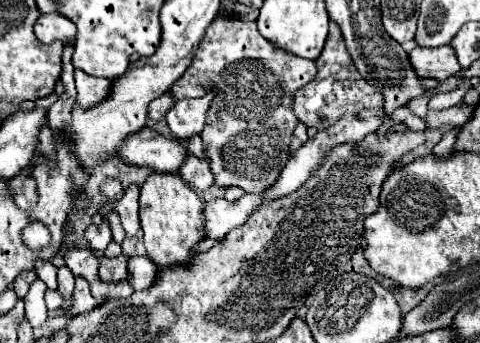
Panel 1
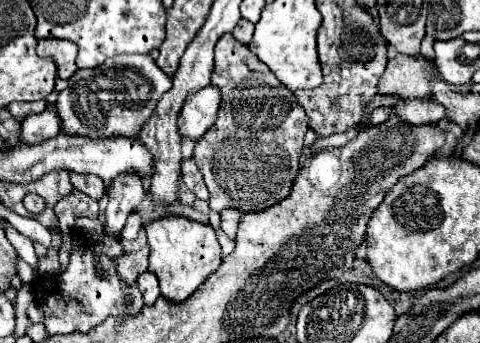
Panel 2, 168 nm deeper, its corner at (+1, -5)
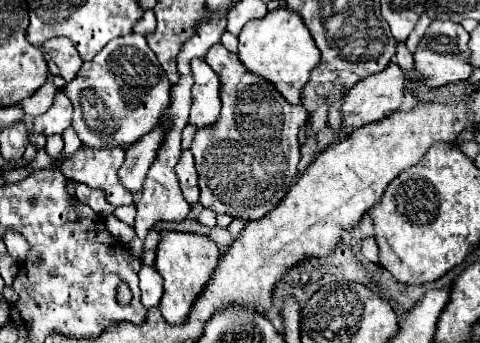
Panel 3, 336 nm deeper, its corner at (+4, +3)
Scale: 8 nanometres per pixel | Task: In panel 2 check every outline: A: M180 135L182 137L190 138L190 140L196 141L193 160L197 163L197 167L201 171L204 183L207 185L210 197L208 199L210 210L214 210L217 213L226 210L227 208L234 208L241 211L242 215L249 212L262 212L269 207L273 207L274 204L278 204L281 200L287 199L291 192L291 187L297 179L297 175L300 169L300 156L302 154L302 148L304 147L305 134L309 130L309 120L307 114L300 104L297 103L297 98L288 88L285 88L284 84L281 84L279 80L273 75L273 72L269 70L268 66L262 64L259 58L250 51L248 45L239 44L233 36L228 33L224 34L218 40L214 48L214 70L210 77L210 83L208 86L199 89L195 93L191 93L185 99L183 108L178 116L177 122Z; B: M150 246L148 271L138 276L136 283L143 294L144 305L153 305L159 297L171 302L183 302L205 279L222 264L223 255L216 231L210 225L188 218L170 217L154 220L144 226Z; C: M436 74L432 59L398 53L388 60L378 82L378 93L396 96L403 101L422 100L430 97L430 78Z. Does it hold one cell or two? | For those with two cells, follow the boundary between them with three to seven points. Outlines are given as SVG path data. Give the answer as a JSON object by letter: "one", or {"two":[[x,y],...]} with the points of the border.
{"A":{"two":[[209,83],[214,84],[218,88],[221,94],[221,101],[214,123],[196,141]]},"B":{"two":[[148,271],[158,280],[160,296]]},"C":"one"}

